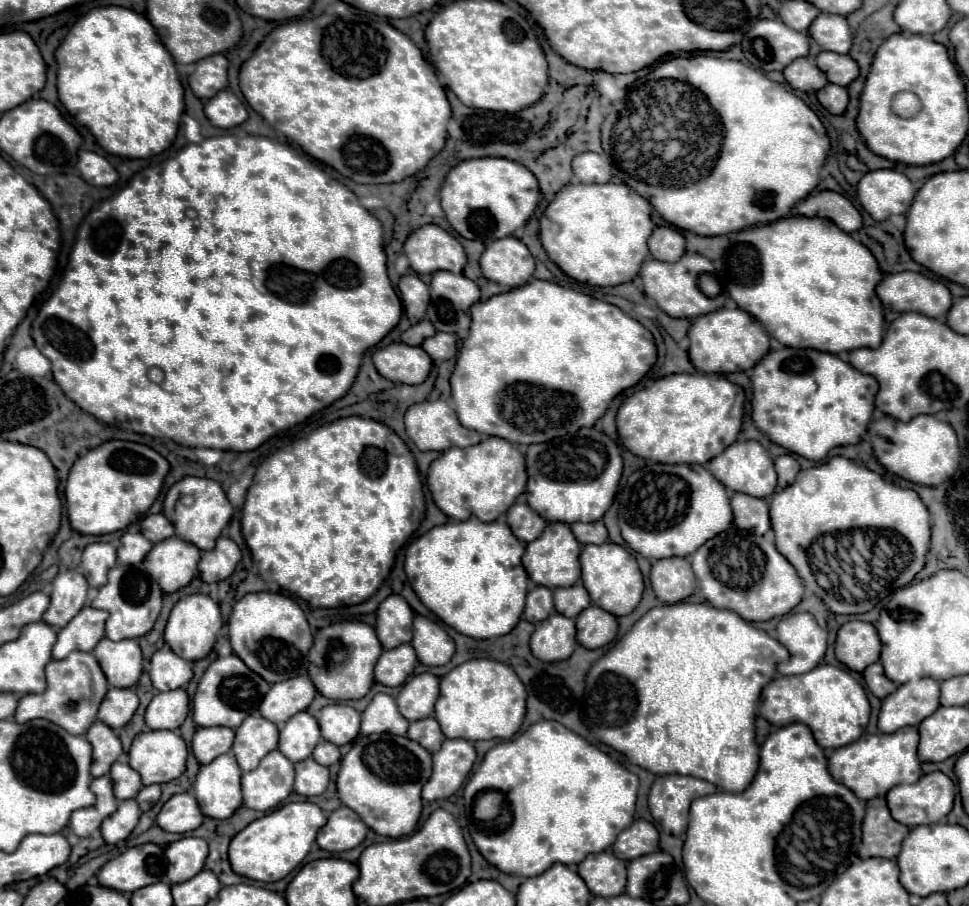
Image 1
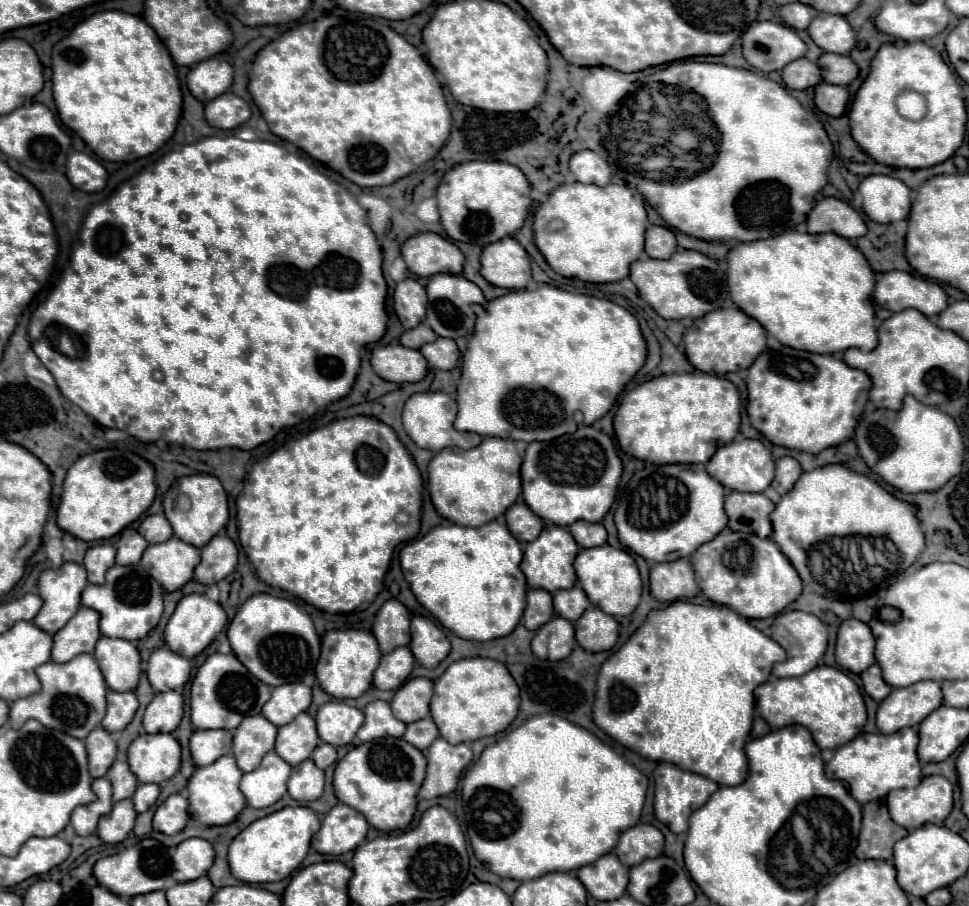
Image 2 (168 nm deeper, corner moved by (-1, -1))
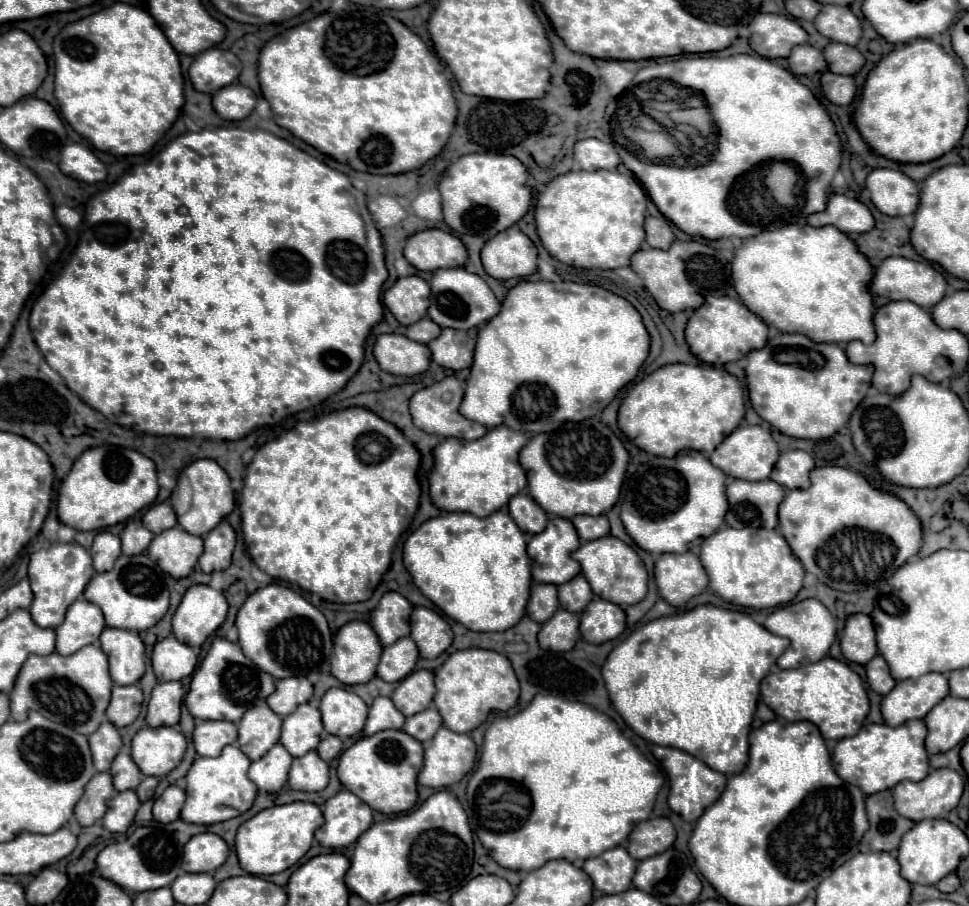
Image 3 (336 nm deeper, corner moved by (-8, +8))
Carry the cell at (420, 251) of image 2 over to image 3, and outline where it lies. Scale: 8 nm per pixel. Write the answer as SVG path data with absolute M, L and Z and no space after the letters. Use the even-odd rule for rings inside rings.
M438 228L412 234L406 240L404 256L414 268L424 272L434 272L438 268L458 268L468 260L462 240Z

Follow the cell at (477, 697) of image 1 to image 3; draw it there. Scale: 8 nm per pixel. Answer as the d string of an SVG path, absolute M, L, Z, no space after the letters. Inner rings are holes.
M468 648L450 654L450 658L436 670L434 706L440 710L444 726L454 732L472 732L490 712L506 712L516 706L520 684L506 656L494 650Z

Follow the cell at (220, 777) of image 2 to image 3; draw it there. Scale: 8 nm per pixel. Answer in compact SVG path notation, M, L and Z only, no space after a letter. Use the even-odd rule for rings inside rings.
M226 746L216 758L198 756L186 774L186 804L180 818L194 824L214 824L250 810L256 798L256 784L248 778L248 766L250 760L238 746Z

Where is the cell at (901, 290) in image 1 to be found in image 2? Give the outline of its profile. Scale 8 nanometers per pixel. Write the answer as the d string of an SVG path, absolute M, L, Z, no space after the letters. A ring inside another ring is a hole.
M905 271L881 273L875 283L873 301L889 311L913 307L925 317L939 315L947 307L947 295L935 281Z

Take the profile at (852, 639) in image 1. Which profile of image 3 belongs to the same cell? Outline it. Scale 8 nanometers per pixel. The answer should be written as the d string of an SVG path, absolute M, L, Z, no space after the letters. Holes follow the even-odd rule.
M866 614L848 616L840 646L846 660L856 662L856 664L870 662L878 654L876 630L874 630L872 618Z

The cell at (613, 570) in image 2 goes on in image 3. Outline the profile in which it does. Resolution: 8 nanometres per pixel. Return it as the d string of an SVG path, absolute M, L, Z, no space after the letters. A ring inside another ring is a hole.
M604 536L604 538L582 544L572 556L580 562L582 574L588 578L592 592L598 594L600 598L622 606L622 604L638 604L646 596L648 592L646 566L640 560L640 556L634 552L634 548L624 544L622 540L614 536Z

